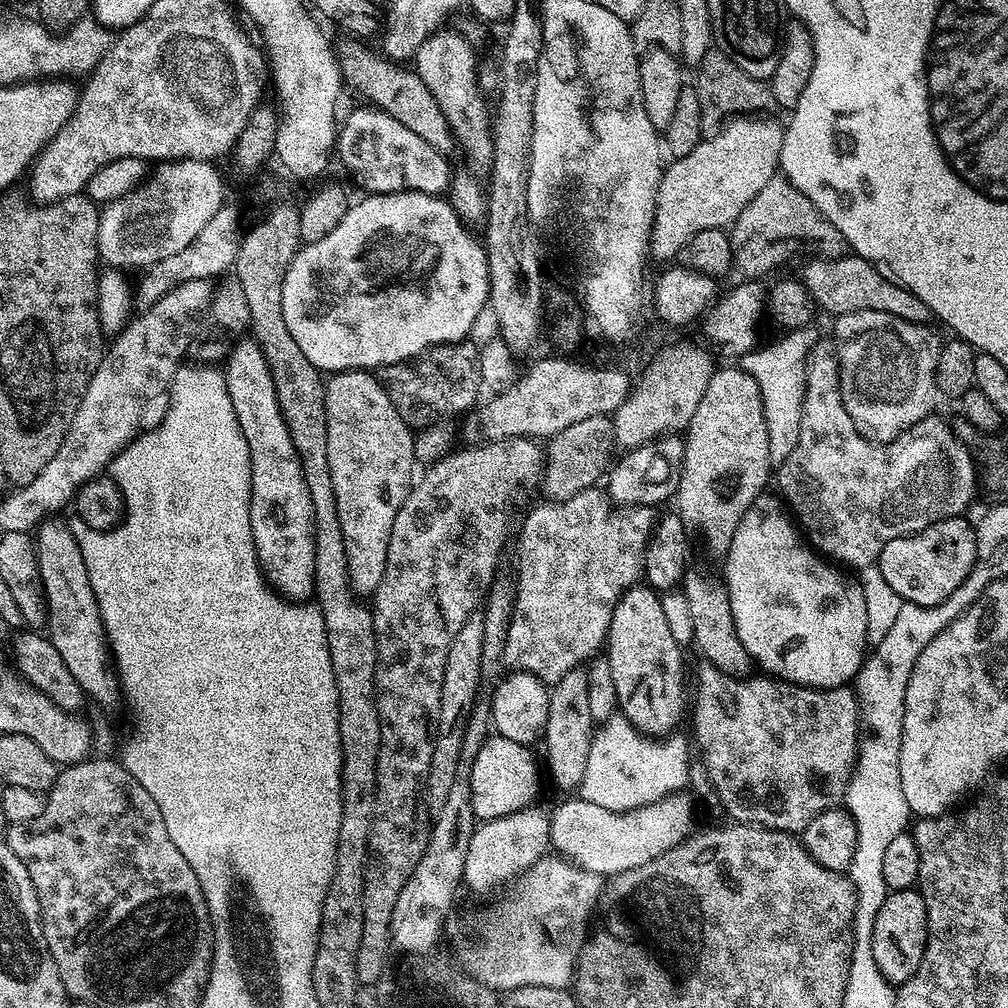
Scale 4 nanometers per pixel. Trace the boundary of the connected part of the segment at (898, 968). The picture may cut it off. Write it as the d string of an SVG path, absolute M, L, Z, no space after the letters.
M911 887L889 892L882 902L882 910L878 910L878 918L874 918L872 934L874 962L878 964L878 970L889 984L893 986L905 984L915 974L922 962L927 941L926 902L921 898L919 891Z

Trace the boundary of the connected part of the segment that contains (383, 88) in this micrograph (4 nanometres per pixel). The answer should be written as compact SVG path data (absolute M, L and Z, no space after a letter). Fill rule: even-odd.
M348 38L344 45L338 48L338 65L343 83L348 84L356 92L365 96L367 103L373 108L381 108L390 118L398 118L402 126L414 130L418 138L426 138L434 150L448 154L454 148L454 137L446 118L428 92L428 87L420 81L415 71L406 69L396 62L376 56L363 43ZM356 43L356 44L355 44Z

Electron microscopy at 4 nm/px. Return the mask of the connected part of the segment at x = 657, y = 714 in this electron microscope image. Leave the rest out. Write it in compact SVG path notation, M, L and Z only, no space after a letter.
M633 586L631 588L625 588L620 594L620 600L614 606L614 614L610 618L610 626L608 627L608 639L606 641L606 658L610 662L610 674L614 674L614 690L616 691L616 698L618 701L619 715L627 718L631 724L633 724L638 731L644 736L651 736L653 738L664 738L672 732L680 724L680 719L685 719L686 716L686 700L684 704L684 662L680 658L680 652L682 652L682 646L678 642L674 642L674 637L670 634L666 623L666 617L662 614L662 602L660 596L657 595L653 589L647 586Z

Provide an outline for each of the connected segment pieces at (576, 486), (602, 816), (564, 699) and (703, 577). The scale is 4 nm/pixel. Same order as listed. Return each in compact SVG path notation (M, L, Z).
M608 416L582 418L582 422L566 426L566 430L551 437L546 444L542 477L542 489L548 495L545 497L552 502L565 500L582 490L599 485L613 463L612 448L616 447L616 435Z
M669 794L658 802L629 812L611 812L602 806L594 806L594 802L564 798L556 809L551 809L548 839L551 847L557 848L560 851L557 853L569 864L584 868L595 876L611 878L658 858L666 850L688 839L693 831L693 797L684 795Z
M575 668L574 670L570 670L570 674L566 674L566 678L562 678L557 684L551 685L548 693L549 714L542 733L542 743L544 742L544 756L542 752L542 760L546 765L547 779L549 776L552 779L553 786L558 791L564 792L560 794L572 794L579 789L582 778L586 774L586 762L590 758L590 746L592 745L594 735L594 721L590 714L590 701L586 694L587 685L587 671Z
M685 571L682 590L686 594L686 602L690 602L690 615L694 621L694 638L692 644L701 652L703 659L709 664L718 666L728 676L747 678L753 675L754 661L751 654L742 646L742 638L738 638L738 630L734 626L734 614L730 610L728 587L719 575L711 576L708 572Z

